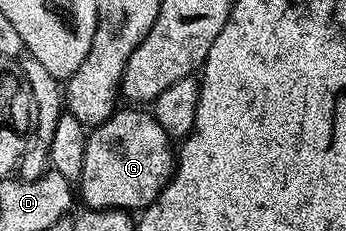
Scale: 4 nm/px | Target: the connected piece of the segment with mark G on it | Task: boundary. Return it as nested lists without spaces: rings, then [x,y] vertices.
[[[117,109],[105,122],[90,128],[85,145],[85,165],[81,165],[77,184],[77,195],[83,198],[84,208],[142,212],[171,179],[177,158],[171,136],[161,129],[154,114],[147,112],[146,115],[143,109],[131,110],[135,111]]]

